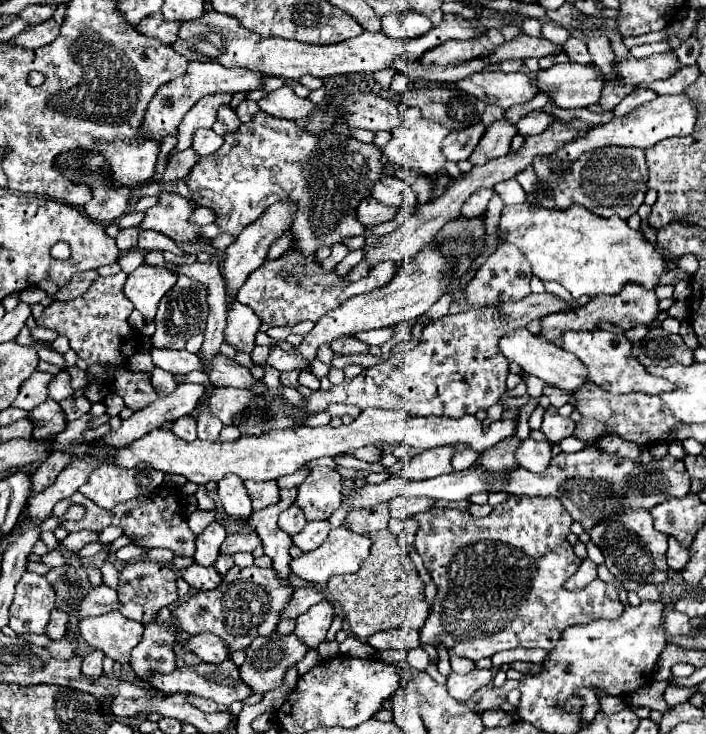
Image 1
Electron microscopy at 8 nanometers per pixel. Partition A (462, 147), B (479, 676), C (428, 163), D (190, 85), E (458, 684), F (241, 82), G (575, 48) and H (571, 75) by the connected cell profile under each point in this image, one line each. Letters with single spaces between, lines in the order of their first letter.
A
B E
C
D F
G
H

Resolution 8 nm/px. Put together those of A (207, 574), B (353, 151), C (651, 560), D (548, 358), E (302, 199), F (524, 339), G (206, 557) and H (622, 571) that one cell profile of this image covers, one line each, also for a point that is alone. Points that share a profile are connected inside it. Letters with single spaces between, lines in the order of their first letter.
A
B E
C H
D F
G

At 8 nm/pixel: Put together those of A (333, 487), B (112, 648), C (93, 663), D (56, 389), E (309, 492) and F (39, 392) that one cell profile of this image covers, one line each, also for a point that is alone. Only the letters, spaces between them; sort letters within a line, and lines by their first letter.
A E
B
C
D
F

